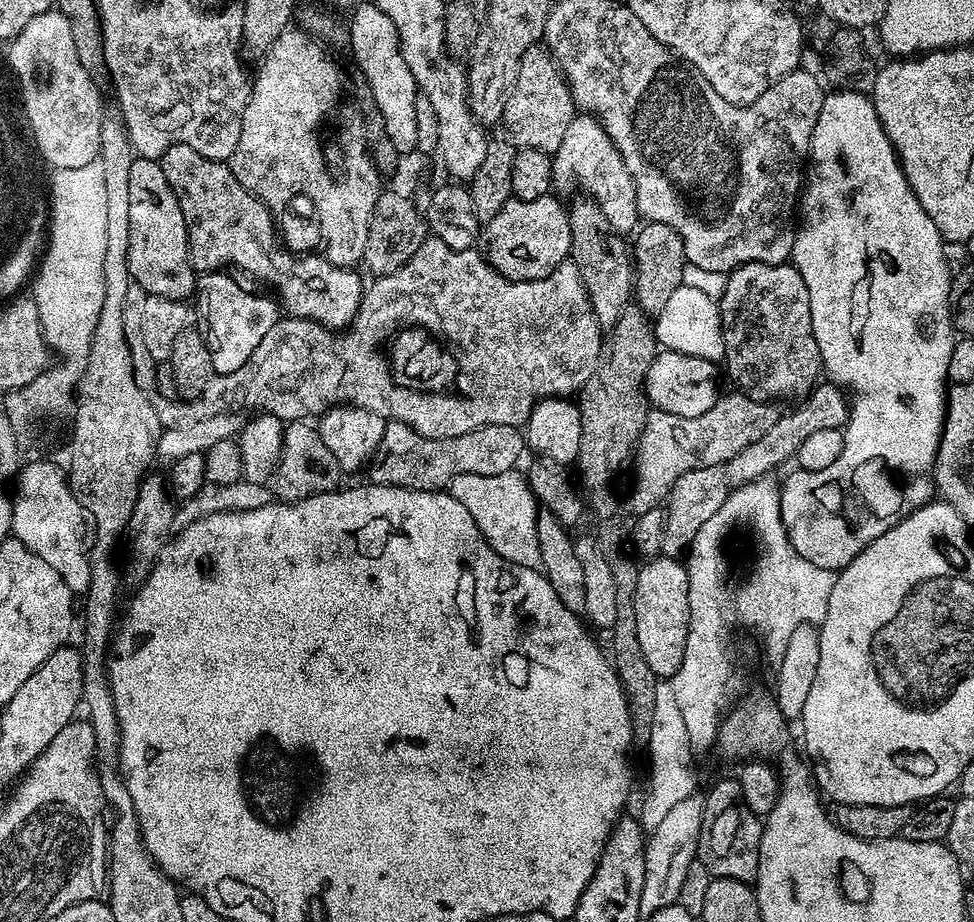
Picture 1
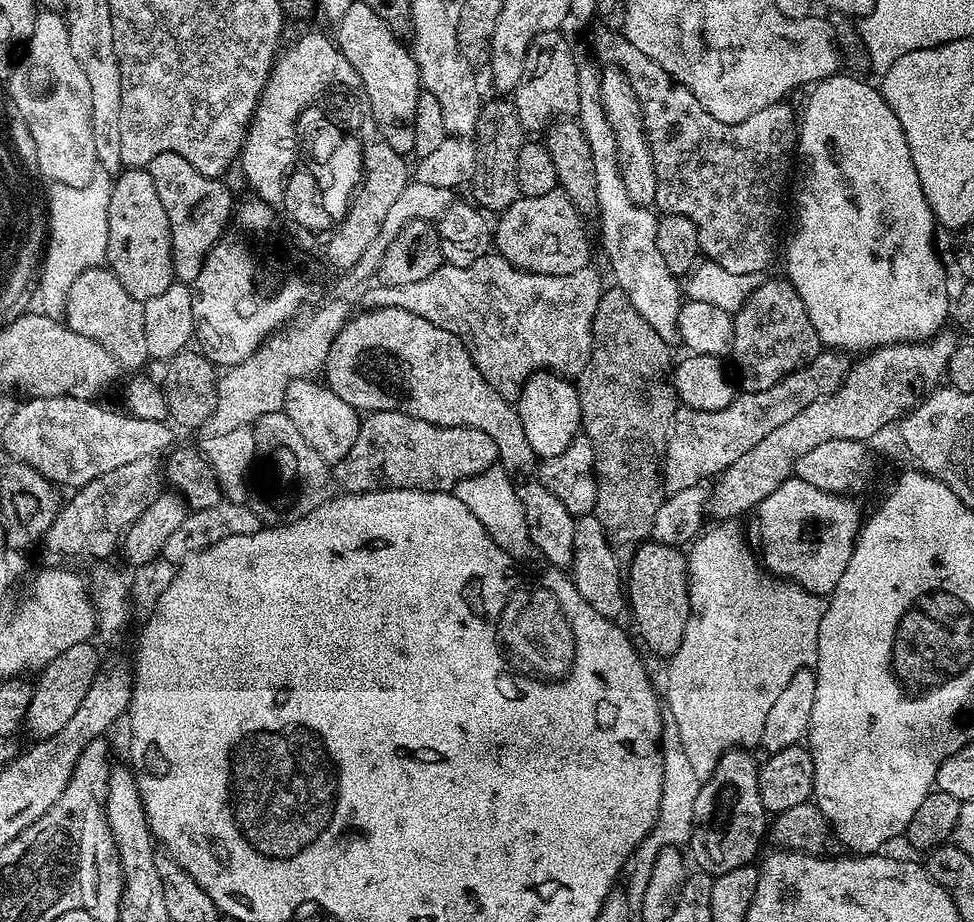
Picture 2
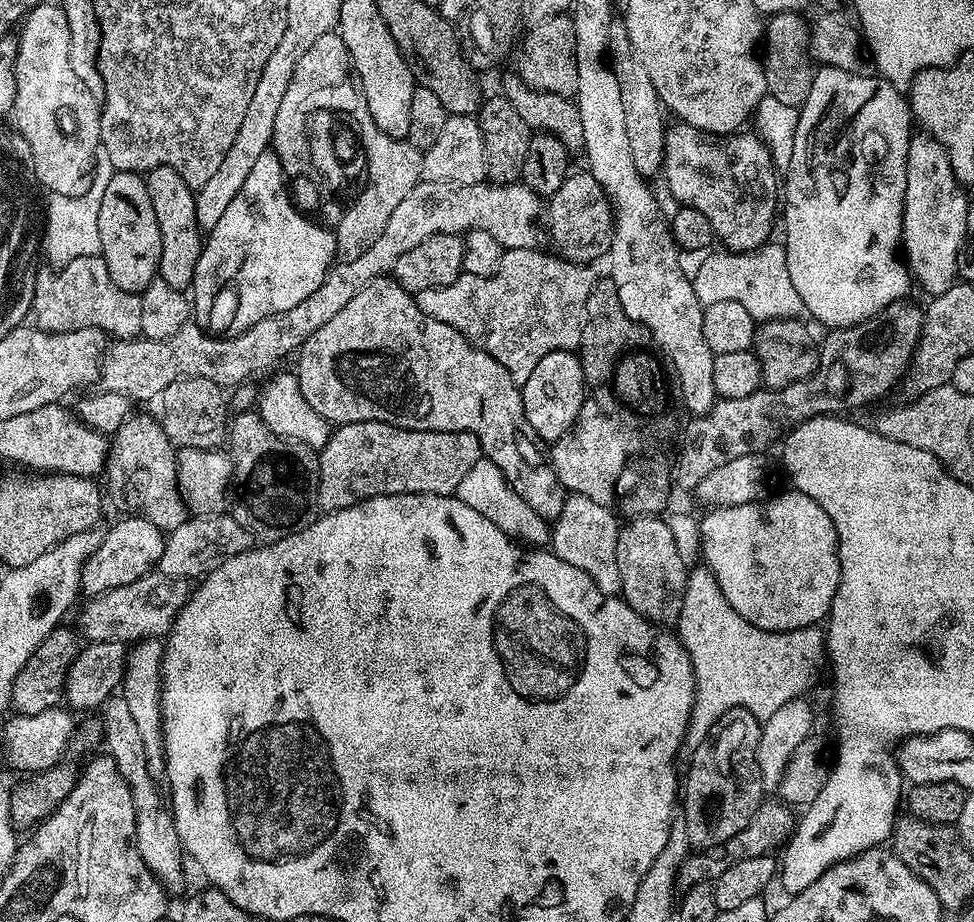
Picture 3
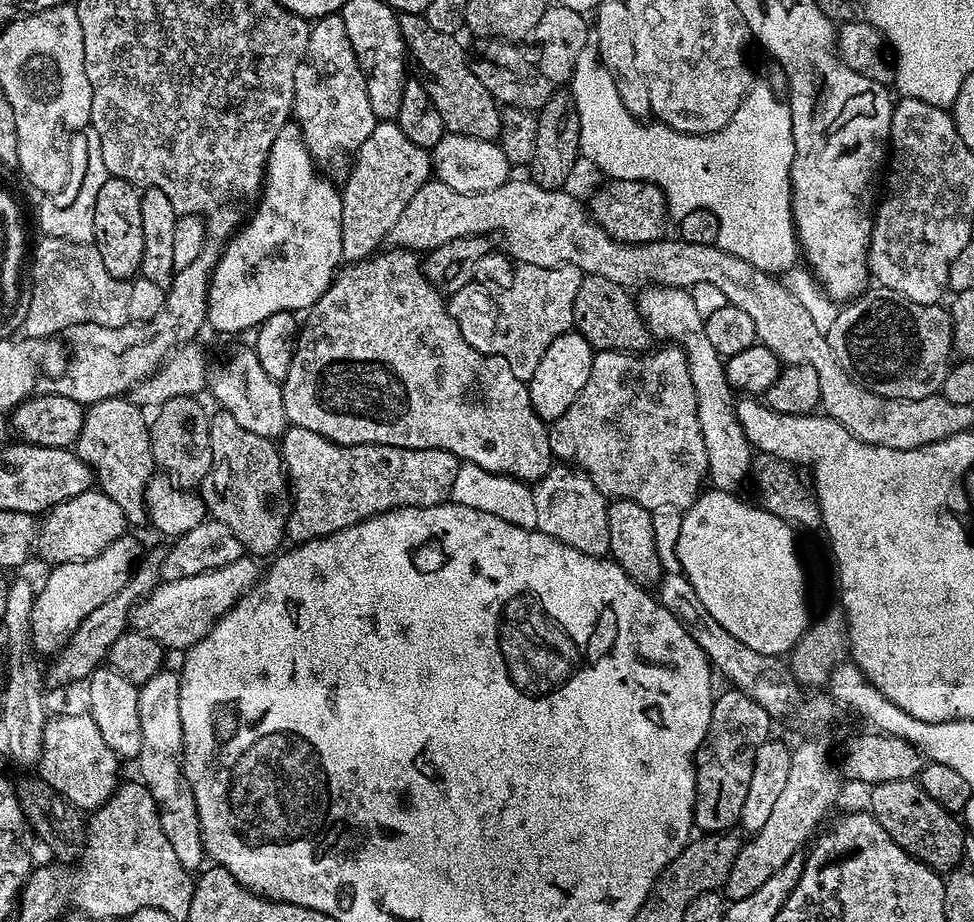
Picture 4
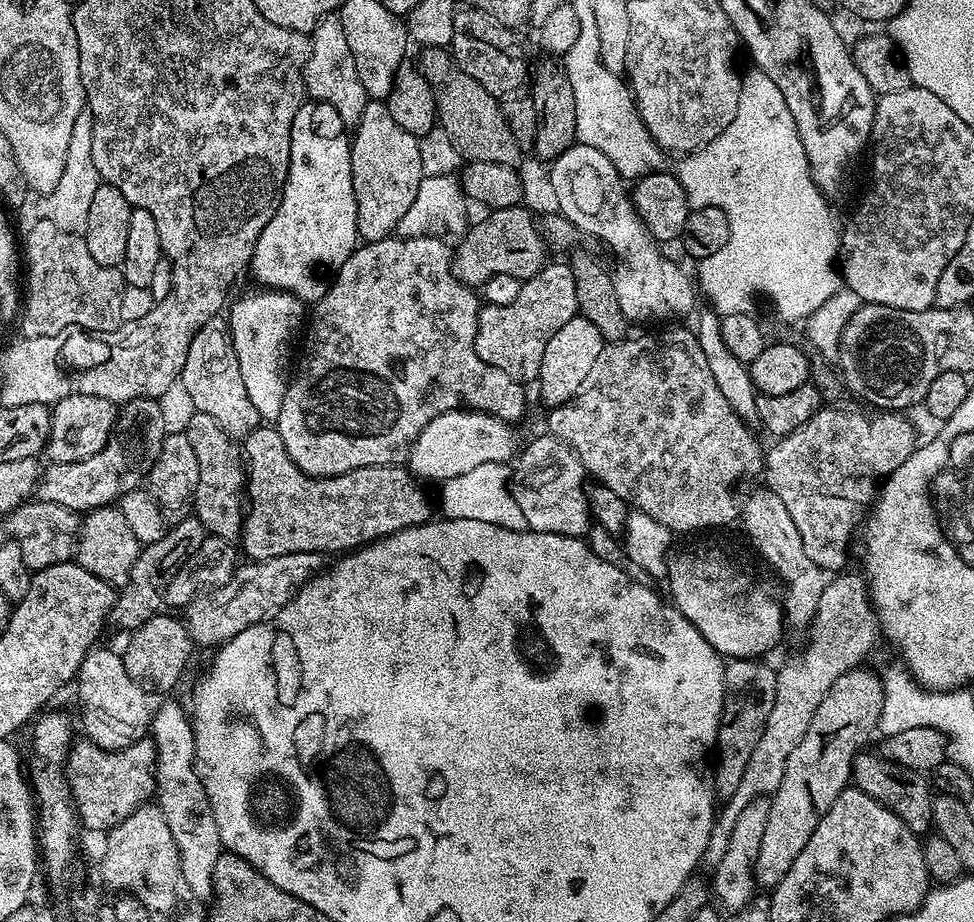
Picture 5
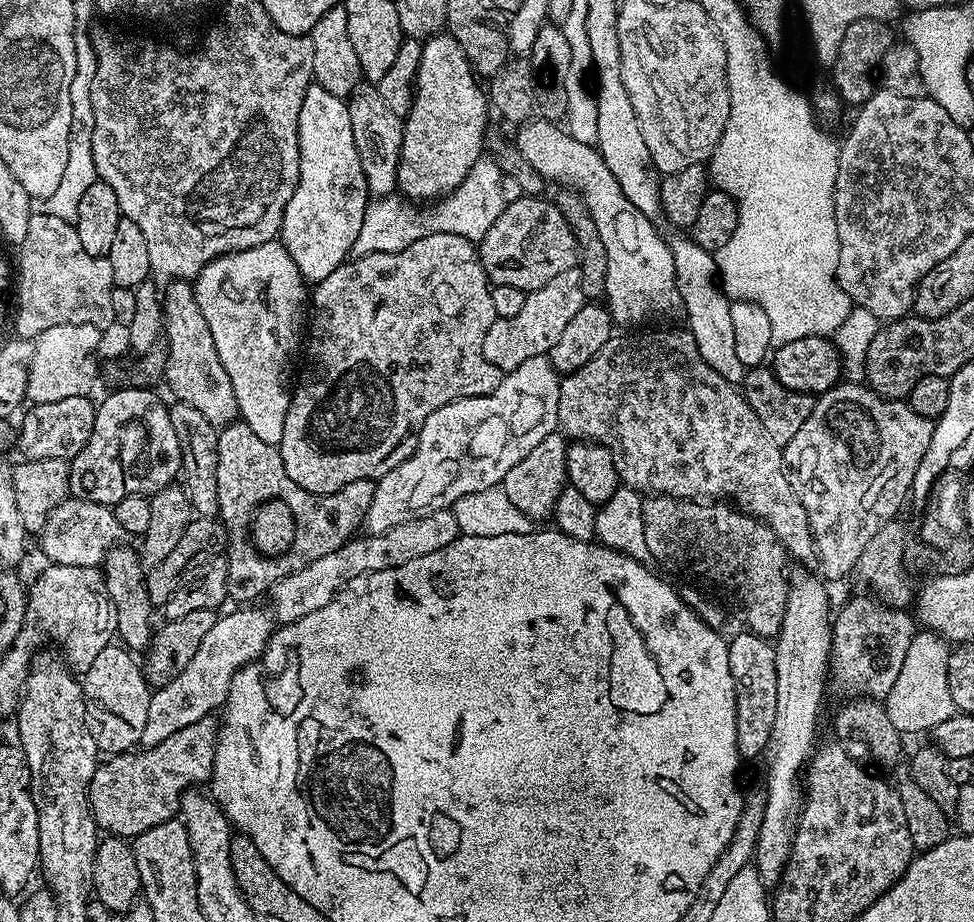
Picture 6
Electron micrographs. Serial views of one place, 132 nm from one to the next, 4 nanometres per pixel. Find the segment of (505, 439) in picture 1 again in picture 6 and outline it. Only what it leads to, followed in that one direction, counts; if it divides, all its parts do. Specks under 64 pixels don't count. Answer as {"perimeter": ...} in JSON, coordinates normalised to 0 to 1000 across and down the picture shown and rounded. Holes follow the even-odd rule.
{"perimeter":[[[249,458],[225,465],[222,474],[222,530],[224,531],[224,564],[232,578],[232,640],[234,651],[255,657],[282,636],[284,629],[310,618],[318,610],[343,601],[373,569],[374,559],[382,543],[384,525],[369,521],[351,527],[338,538],[323,538],[310,531],[294,514],[287,487],[269,479],[261,466]],[[274,542],[289,542],[302,556],[302,588],[289,603],[268,603],[257,585],[257,565],[263,552]]]}

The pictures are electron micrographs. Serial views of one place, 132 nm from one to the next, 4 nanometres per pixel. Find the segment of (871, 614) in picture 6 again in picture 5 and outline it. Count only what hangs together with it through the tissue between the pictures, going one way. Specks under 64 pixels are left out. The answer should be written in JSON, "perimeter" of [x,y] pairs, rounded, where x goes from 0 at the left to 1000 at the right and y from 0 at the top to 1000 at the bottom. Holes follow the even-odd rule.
{"perimeter":[[[891,722],[874,725],[852,748],[848,748],[848,757],[836,770],[836,779],[832,779],[832,787],[828,796],[823,796],[823,805],[815,809],[811,822],[807,822],[807,839],[803,839],[803,848],[799,857],[791,864],[791,883],[786,887],[786,900],[782,905],[782,919],[778,921],[778,935],[776,936],[776,958],[781,964],[792,965],[797,962],[811,939],[815,939],[815,931],[823,926],[828,913],[832,913],[832,905],[840,896],[840,892],[856,874],[860,861],[872,854],[875,844],[875,824],[880,816],[888,810],[887,807],[896,797],[900,797],[906,774],[906,757],[908,756],[908,739],[891,726]]]}

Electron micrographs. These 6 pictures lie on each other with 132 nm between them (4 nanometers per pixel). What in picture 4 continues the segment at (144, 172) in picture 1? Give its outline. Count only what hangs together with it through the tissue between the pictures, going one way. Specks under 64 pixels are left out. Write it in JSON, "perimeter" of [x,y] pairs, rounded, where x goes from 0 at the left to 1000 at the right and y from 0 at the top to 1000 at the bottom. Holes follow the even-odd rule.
{"perimeter":[[[112,193],[105,197],[101,215],[97,215],[97,254],[93,264],[105,278],[106,287],[117,302],[134,305],[146,289],[146,271],[150,261],[146,259],[145,205],[128,195]]]}

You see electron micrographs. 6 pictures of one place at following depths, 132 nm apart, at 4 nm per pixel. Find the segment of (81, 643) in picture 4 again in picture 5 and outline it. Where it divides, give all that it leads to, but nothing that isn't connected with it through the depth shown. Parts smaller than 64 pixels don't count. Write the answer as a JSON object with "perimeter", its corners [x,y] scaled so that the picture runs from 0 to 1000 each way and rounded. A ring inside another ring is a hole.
{"perimeter":[[[193,557],[182,563],[181,573],[174,572],[166,584],[157,590],[149,590],[142,601],[142,610],[138,610],[136,628],[122,639],[119,653],[115,656],[114,676],[123,681],[139,683],[154,675],[169,658],[168,645],[170,636],[184,616],[189,614],[190,607],[202,599],[210,584],[207,566],[200,559]]]}

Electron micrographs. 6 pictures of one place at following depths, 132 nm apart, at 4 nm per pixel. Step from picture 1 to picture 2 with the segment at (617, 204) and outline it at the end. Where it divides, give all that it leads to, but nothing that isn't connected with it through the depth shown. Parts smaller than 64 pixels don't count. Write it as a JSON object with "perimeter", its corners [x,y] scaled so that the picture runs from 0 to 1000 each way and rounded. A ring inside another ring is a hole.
{"perimeter":[[[624,72],[616,78],[616,110],[628,133],[637,164],[637,188],[650,221],[672,222],[676,193],[671,189],[669,158],[661,143],[661,123],[653,108],[645,81],[639,75]]]}

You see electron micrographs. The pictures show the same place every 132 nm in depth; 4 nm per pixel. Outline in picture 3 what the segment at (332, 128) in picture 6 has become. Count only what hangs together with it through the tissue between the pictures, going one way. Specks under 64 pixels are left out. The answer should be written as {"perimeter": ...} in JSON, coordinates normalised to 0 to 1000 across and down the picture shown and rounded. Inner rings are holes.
{"perimeter":[[[279,163],[270,165],[257,183],[253,197],[248,197],[248,206],[240,210],[228,236],[224,236],[224,245],[216,248],[208,261],[195,313],[195,334],[200,350],[215,364],[248,362],[248,358],[257,358],[261,349],[269,349],[269,345],[277,345],[277,341],[290,341],[290,336],[299,336],[306,328],[318,323],[318,319],[331,310],[344,282],[344,251],[303,225],[290,194],[286,171]]]}

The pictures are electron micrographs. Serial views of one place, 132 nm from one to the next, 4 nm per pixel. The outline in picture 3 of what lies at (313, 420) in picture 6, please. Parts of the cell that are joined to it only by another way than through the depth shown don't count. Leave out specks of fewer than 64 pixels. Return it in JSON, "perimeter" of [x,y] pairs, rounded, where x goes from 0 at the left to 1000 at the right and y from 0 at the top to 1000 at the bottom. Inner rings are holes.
{"perimeter":[[[401,298],[390,299],[372,315],[368,315],[368,319],[363,319],[363,323],[359,323],[359,328],[355,328],[355,332],[351,332],[351,336],[345,344],[339,345],[339,349],[335,349],[335,354],[331,354],[323,362],[318,362],[318,367],[314,367],[314,371],[308,376],[303,390],[302,402],[306,419],[310,423],[310,432],[314,432],[314,436],[318,436],[318,440],[322,440],[322,445],[326,445],[326,449],[331,449],[331,453],[335,453],[338,460],[348,462],[359,458],[383,456],[403,460],[417,466],[482,469],[487,471],[487,475],[491,475],[494,491],[500,499],[507,501],[507,505],[511,505],[511,510],[515,510],[515,514],[520,514],[520,523],[524,523],[524,527],[528,527],[530,535],[548,552],[548,557],[552,557],[561,566],[571,564],[573,557],[577,557],[581,535],[569,514],[560,478],[554,477],[552,471],[548,471],[544,458],[540,458],[540,445],[536,440],[534,431],[535,418],[526,413],[520,397],[515,397],[515,393],[503,388],[503,384],[499,384],[499,380],[487,376],[476,363],[470,358],[466,358],[466,354],[458,354],[458,349],[450,349],[450,345],[441,345],[441,341],[433,341],[433,336],[429,336],[427,331],[426,320],[416,315]]]}

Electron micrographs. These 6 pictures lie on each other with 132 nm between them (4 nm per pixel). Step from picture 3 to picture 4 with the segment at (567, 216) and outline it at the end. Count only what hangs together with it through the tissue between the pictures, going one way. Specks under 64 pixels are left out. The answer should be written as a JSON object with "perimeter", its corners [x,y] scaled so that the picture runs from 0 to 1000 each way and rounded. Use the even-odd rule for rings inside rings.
{"perimeter":[[[624,195],[608,213],[608,218],[603,218],[603,229],[622,254],[626,254],[628,260],[640,265],[666,265],[669,260],[683,259],[682,252],[688,244],[686,220],[675,200],[664,200],[658,195]]]}

